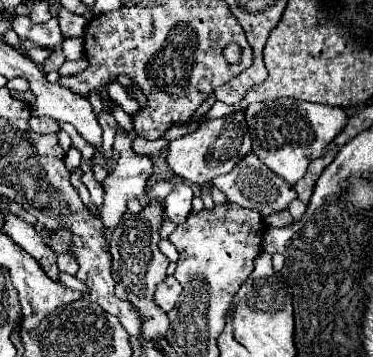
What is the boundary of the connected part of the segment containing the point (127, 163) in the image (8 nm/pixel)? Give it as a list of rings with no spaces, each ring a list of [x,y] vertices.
[[[120,125],[116,129],[114,149],[120,151],[120,157],[118,157],[118,163],[116,163],[114,171],[108,173],[108,177],[102,181],[102,185],[104,185],[104,205],[98,207],[98,219],[102,221],[104,231],[116,229],[124,221],[128,201],[146,195],[146,181],[152,175],[152,159],[148,155],[138,155],[138,153],[132,151],[132,139],[128,137],[126,129],[120,127]]]

